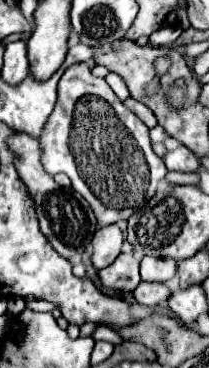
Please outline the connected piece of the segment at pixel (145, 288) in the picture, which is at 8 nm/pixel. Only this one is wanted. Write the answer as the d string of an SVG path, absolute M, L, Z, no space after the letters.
M143 281L143 283L137 285L133 295L135 295L137 303L157 307L157 305L163 305L167 301L171 291L169 291L169 287L165 283L147 283L147 281Z

